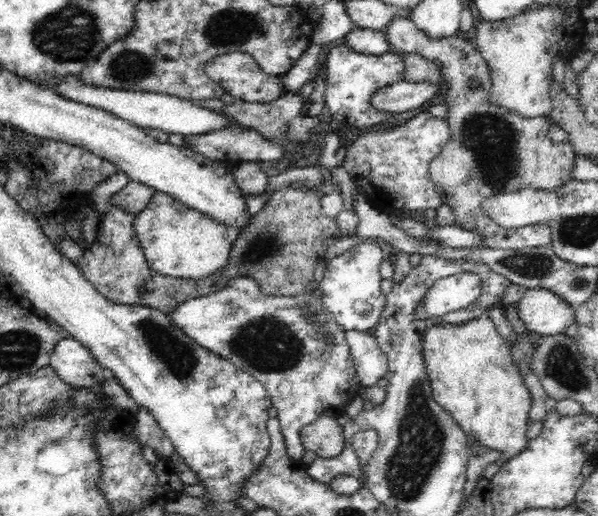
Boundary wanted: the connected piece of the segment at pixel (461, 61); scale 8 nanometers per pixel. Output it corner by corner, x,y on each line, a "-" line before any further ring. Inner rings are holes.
409,17
396,18
385,28
392,52
406,55
420,55
442,66
441,95
437,102
443,103
449,111
449,141
443,150
430,162
427,174
440,193
443,204
452,208
455,224
460,228
478,229
486,233
488,247
494,250
520,250
551,246
551,230
546,223
527,225
520,228
503,227
486,216
482,200
495,196
496,192
511,189
550,189
564,181
571,180
570,170
574,165
575,152
569,142
553,142
548,137
552,124
547,117
533,119
519,118
502,107
490,102
490,69
487,62
469,41
458,36
430,37
419,29
-
478,78
482,90
466,90
466,84

